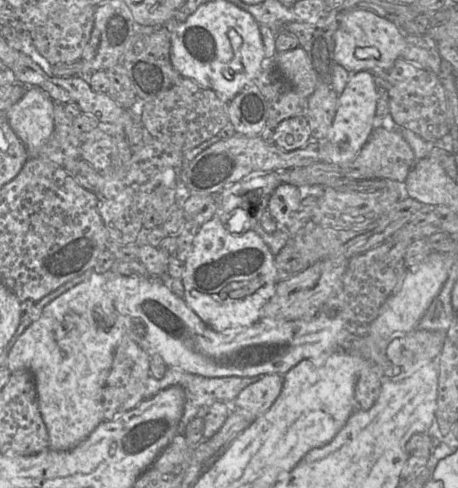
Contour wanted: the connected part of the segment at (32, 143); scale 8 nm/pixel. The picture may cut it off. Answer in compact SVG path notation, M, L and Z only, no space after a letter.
M28 87L22 98L5 114L11 128L26 146L31 156L37 153L50 140L54 130L54 101L41 89Z

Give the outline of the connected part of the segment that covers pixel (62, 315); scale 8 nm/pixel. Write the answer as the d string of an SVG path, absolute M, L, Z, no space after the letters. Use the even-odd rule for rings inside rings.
M93 269L89 280L64 292L18 337L7 356L11 372L26 369L33 376L49 447L69 450L103 421L102 394L114 351L124 333L123 320L106 290L105 277Z

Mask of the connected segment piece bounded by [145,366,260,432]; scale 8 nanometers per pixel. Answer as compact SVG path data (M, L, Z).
M168 366L164 376L160 379L149 375L146 381L145 398L157 394L159 391L171 386L180 386L185 392L185 405L183 415L179 424L179 431L183 432L186 424L195 417L204 417L210 405L215 402L225 402L232 404L238 394L248 385L256 382L260 377L204 377L197 374L189 373L179 368Z

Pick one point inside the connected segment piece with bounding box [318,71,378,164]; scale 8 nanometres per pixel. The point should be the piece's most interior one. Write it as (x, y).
(355, 119)

